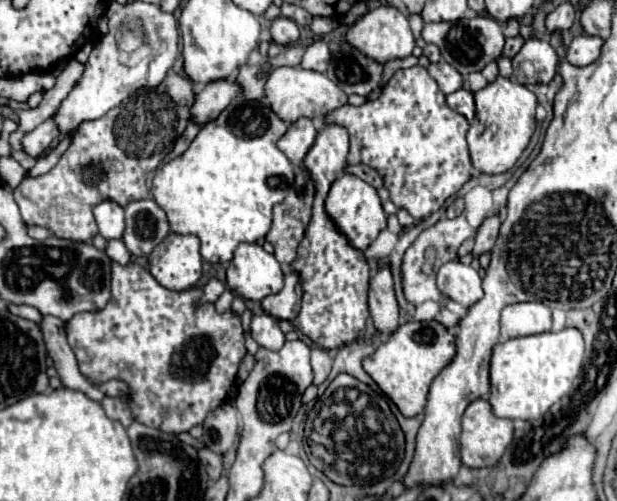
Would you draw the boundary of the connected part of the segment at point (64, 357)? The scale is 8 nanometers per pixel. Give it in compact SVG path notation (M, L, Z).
M47 315L43 321L41 321L41 329L43 329L43 335L45 335L45 345L47 345L47 351L55 363L55 369L61 377L61 383L63 387L67 389L75 389L75 391L81 391L85 393L89 399L101 403L105 393L101 393L93 383L89 383L81 373L79 373L79 367L77 367L77 361L75 361L75 355L67 343L67 337L65 337L65 323L57 317L51 317Z

